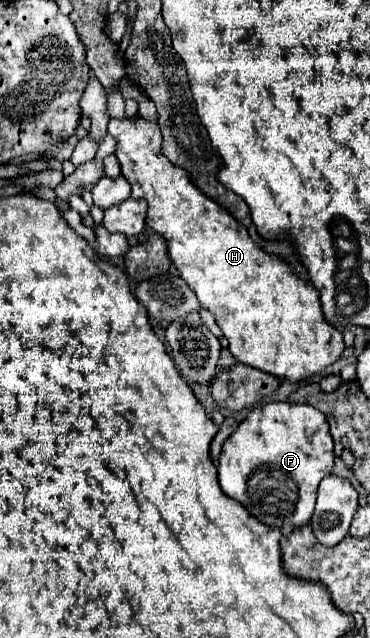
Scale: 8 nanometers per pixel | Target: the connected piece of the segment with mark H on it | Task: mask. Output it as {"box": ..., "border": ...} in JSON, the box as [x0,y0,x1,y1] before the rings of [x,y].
{"box":[108,116,346,382],"border":[[[140,116],[110,118],[108,134],[116,138],[114,154],[122,166],[122,176],[132,186],[132,198],[144,198],[148,202],[146,224],[166,240],[168,256],[178,268],[180,278],[196,292],[200,306],[212,312],[216,324],[230,342],[228,348],[232,356],[238,362],[296,382],[322,372],[342,356],[346,348],[342,332],[324,320],[318,290],[310,282],[302,280],[288,262],[254,244],[246,226],[238,224],[238,220],[212,198],[204,196],[198,186],[194,186],[190,172],[174,166],[162,154],[162,134],[156,122],[148,122]]]}

